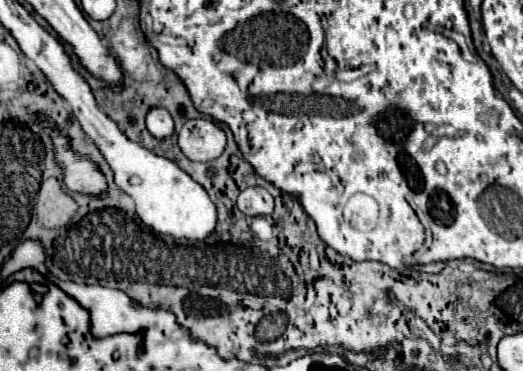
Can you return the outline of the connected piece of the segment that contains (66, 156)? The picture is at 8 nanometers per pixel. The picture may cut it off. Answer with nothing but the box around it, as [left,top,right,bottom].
[41,121,107,195]

